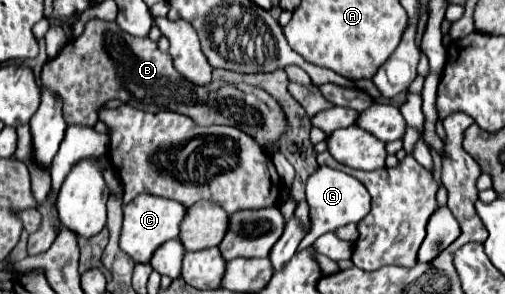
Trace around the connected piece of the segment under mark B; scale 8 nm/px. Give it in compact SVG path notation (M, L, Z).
M90 20L80 38L70 40L56 58L50 58L44 64L42 84L62 100L62 114L68 126L94 126L98 122L96 112L104 102L118 98L120 102L144 112L170 110L190 116L200 126L226 124L240 128L258 140L260 146L278 142L286 130L286 116L268 92L248 84L192 84L176 72L168 52L160 52L150 38L140 40L136 36L128 36L128 32L120 30L116 22L110 22L108 34L108 22Z

